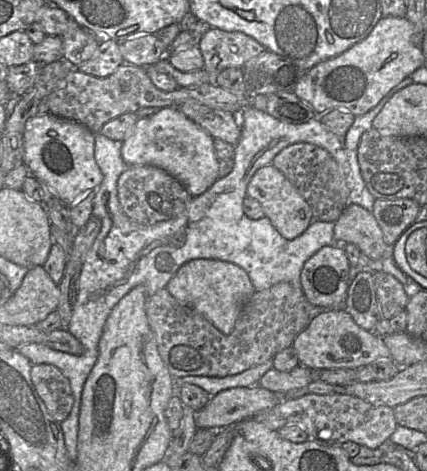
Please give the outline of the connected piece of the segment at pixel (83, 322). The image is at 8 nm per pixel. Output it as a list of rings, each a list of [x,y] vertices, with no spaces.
[[[411,77],[405,78],[392,90],[390,90],[380,102],[367,113],[356,116],[354,122],[344,134],[335,134],[332,130],[320,122],[318,115],[302,124],[283,122],[273,116],[262,112],[253,106],[246,106],[240,111],[241,137],[235,145],[234,167],[229,175],[217,179],[216,182],[203,194],[193,198],[187,210],[179,217],[168,221],[158,222],[154,225],[139,225],[132,221],[122,210],[118,199],[118,180],[121,174],[127,169],[127,164],[121,156],[123,142],[111,140],[100,133],[95,134],[95,160],[103,174],[103,182],[98,187],[92,215],[101,220],[101,230],[96,237],[91,249],[86,255],[79,278],[79,291],[73,309],[73,315],[67,330],[83,345],[84,352],[80,356],[54,350],[38,343],[29,343],[19,347],[17,350],[34,364],[50,364],[62,371],[68,378],[74,404],[80,404],[83,387],[93,370],[99,356],[99,341],[105,323],[118,302],[126,296],[133,288],[142,285],[146,288],[148,297],[158,290],[166,288],[168,282],[175,276],[179,268],[185,263],[194,259],[217,259],[233,263],[244,269],[255,290],[268,289],[279,282],[288,282],[294,287],[301,287],[301,271],[308,259],[325,246],[335,245],[334,222],[323,222],[313,220],[309,227],[300,236],[287,240],[272,225],[265,216],[258,220],[248,218],[243,210],[243,201],[247,197],[247,186],[255,172],[272,164],[275,156],[284,148],[296,143],[310,143],[317,145],[333,157],[344,175],[349,189],[349,203],[357,204],[372,212],[376,198],[368,190],[360,171],[358,163],[358,146],[364,132],[372,128],[373,119],[381,111],[391,97],[403,88],[411,85]]]

